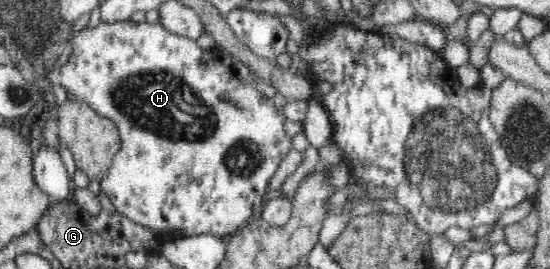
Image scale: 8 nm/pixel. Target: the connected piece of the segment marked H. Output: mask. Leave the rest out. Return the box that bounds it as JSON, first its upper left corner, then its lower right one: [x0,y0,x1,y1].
[44,18,292,238]

